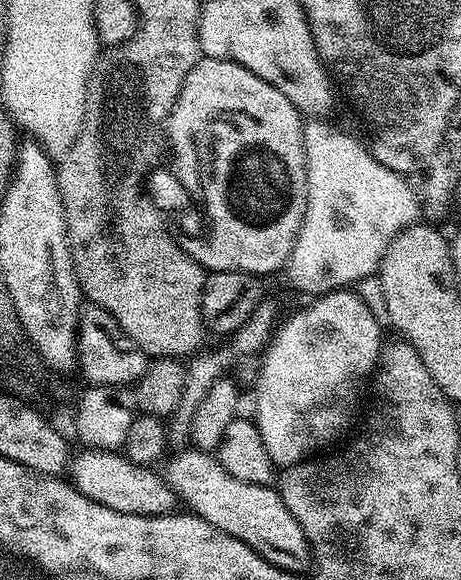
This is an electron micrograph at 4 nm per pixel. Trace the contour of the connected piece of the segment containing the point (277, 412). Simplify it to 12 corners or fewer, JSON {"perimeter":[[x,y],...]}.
{"perimeter":[[352,289],[275,328],[256,428],[277,468],[343,440],[380,359]]}

